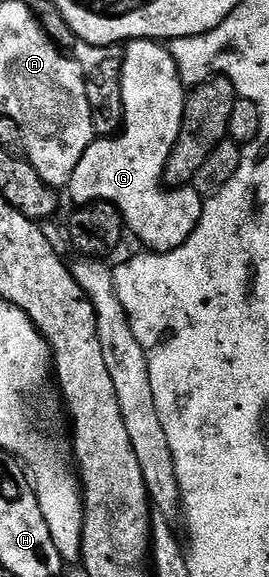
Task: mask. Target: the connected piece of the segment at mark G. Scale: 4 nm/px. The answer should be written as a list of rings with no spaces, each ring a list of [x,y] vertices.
[[[146,40],[130,41],[124,49],[125,61],[120,62],[124,122],[116,135],[94,139],[87,151],[83,151],[83,159],[79,159],[79,167],[75,167],[75,175],[71,175],[69,180],[67,194],[77,207],[94,203],[116,207],[125,220],[126,230],[134,233],[145,244],[142,246],[146,250],[155,253],[175,251],[175,247],[183,247],[183,243],[187,243],[195,231],[203,204],[203,198],[192,187],[171,189],[163,184],[165,164],[179,139],[187,89],[181,83],[175,59],[164,44]]]

